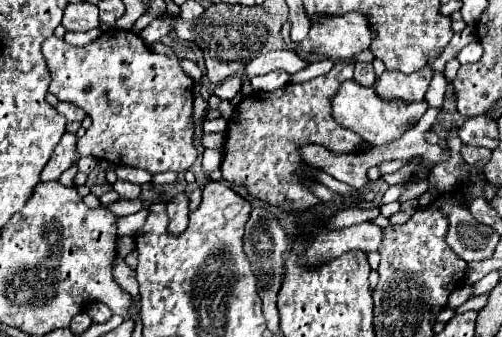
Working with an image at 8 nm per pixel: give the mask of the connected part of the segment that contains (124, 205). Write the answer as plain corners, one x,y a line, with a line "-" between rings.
119,199
119,201
111,203
111,205
101,203
101,207
107,207
111,213
115,213
115,215
119,215
119,217
125,217
125,215
135,213
135,211
137,211
137,209
141,209
143,205
141,205
141,201
139,201
139,199
135,199
135,201
123,201
123,199

